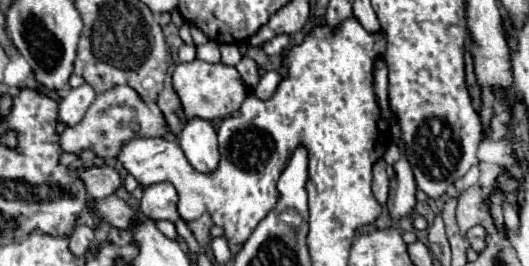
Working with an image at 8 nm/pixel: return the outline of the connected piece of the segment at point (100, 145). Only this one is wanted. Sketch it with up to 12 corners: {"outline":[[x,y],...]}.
{"outline":[[130,85],[94,99],[60,135],[66,153],[116,161],[132,137],[164,137],[156,105]]}

